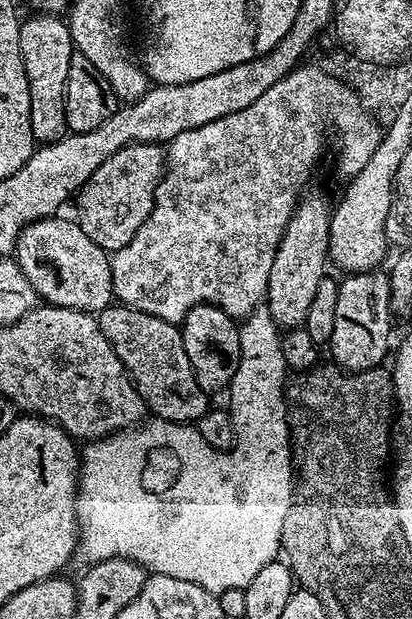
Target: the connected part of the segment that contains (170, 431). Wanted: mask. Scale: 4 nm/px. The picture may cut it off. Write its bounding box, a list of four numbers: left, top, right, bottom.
[74,306,294,592]

